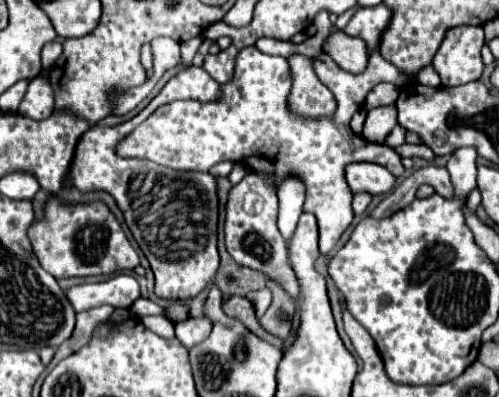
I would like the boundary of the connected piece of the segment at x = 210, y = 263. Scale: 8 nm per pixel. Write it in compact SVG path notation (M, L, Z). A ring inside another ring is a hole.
M199 37L181 45L183 69L133 119L115 127L91 125L89 131L79 137L69 169L69 181L79 191L103 189L115 197L119 209L125 215L127 227L131 229L135 241L151 263L151 269L155 273L155 295L173 301L197 297L217 273L217 177L201 171L175 171L169 167L159 167L151 161L121 159L115 155L115 137L125 137L127 133L131 133L157 107L165 103L177 99L217 101L221 97L221 85L203 67L191 65L191 53L196 53L200 45Z

